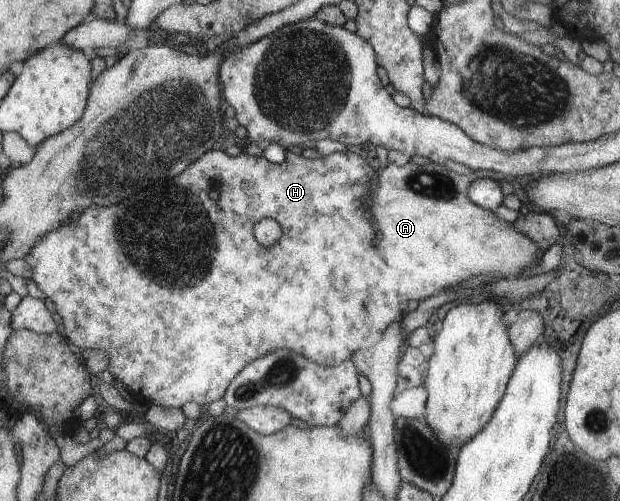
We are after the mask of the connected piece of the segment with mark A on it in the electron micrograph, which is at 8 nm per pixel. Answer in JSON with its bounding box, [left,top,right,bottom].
[369,161,554,302]

